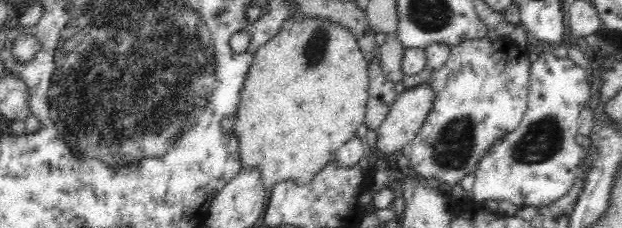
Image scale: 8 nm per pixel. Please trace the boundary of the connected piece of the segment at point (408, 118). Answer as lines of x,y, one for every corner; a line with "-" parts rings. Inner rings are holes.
428,81
400,93
388,116
376,130
378,153
388,154
407,149
432,112
435,98
435,89

